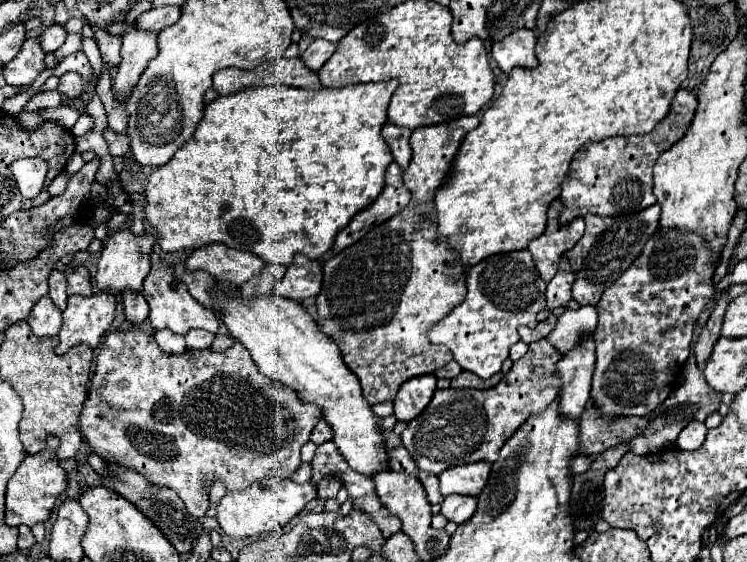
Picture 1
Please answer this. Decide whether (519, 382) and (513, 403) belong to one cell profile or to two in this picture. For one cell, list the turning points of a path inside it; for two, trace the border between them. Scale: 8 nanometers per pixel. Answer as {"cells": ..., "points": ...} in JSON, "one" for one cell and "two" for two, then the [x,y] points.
{"cells":"one","points":[[514,393]]}

